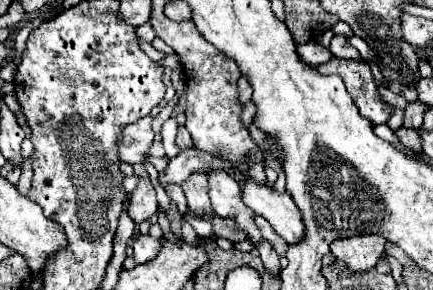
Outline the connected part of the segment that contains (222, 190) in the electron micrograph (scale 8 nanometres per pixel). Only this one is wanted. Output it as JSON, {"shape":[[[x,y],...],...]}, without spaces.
{"shape":[[[211,172],[209,174],[209,196],[213,210],[223,220],[233,220],[241,232],[245,232],[251,244],[259,244],[263,240],[261,230],[255,222],[255,212],[245,206],[241,186],[227,172]]]}

